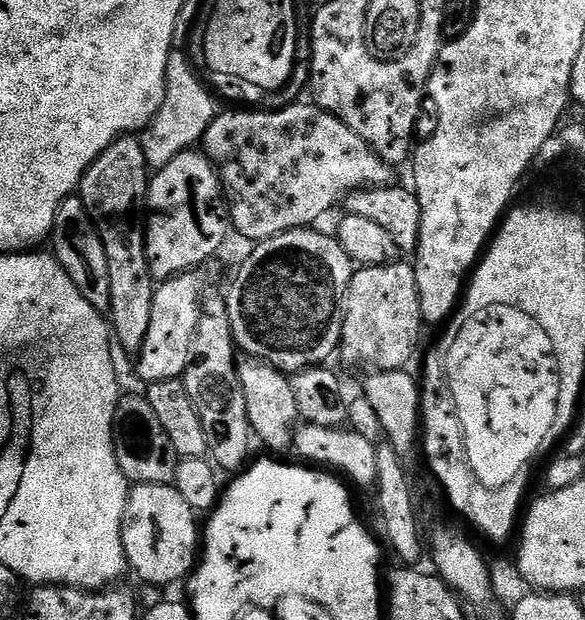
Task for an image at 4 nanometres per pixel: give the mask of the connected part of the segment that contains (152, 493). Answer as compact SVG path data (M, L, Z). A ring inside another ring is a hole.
M135 485L126 501L122 521L127 567L150 586L170 586L182 577L185 579L195 569L200 554L200 522L198 526L194 518L197 518L196 511L188 508L184 496L180 496L173 485Z

